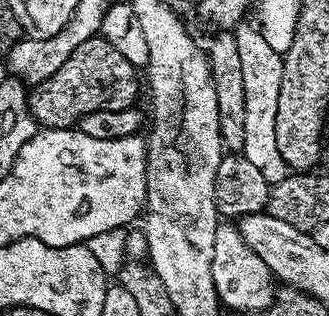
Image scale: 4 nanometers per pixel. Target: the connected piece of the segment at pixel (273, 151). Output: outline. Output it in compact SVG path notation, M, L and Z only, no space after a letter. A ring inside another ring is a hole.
M242 20L233 30L245 89L245 142L241 152L264 175L267 184L275 185L289 175L287 163L278 149L276 134L277 101L283 77L283 58L282 53L270 48L263 32L253 22L252 24L249 20Z

